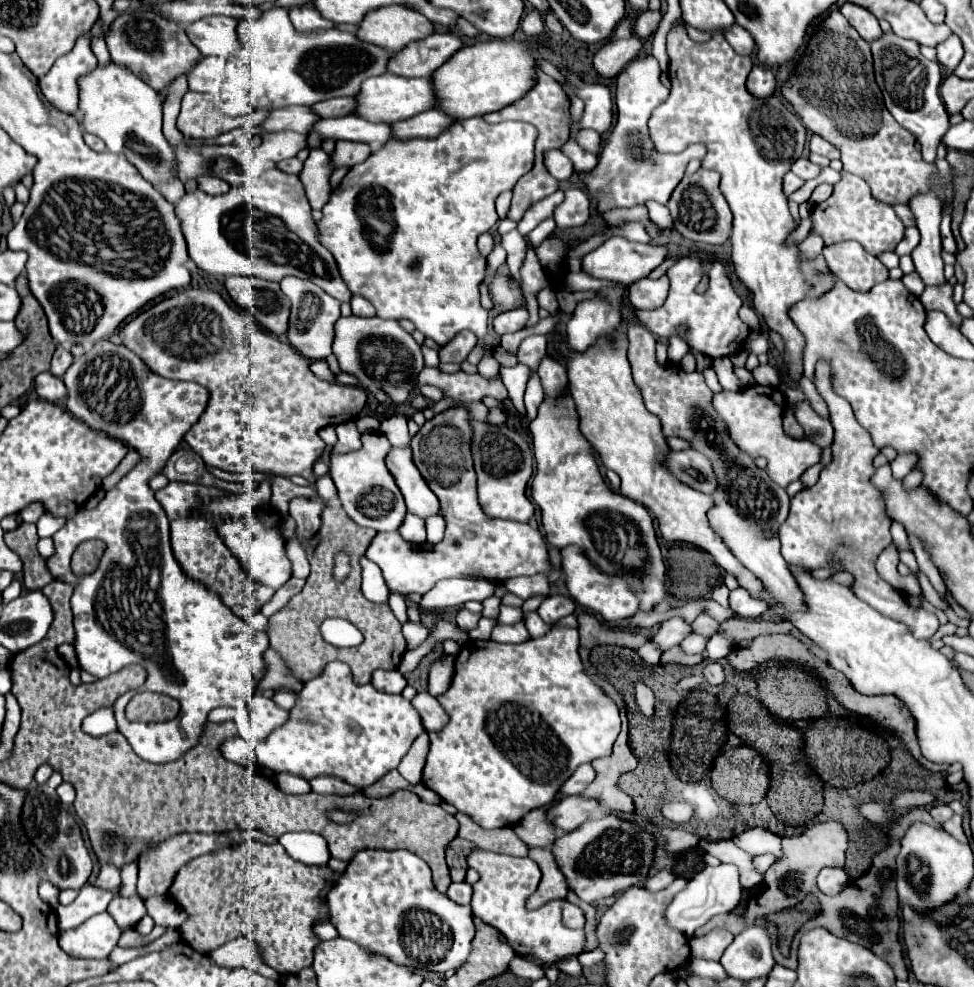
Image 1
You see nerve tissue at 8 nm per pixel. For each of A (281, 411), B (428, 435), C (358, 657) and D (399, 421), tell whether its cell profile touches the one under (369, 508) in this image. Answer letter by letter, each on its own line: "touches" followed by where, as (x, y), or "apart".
A: touches (312, 468)
B: touches (387, 531)
C: touches (354, 520)
D: touches (386, 437)

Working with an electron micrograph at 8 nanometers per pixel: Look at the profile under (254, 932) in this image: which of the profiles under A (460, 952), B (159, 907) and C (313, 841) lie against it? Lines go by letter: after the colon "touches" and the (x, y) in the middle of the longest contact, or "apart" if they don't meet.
A: touches (327, 910)
B: touches (180, 908)
C: touches (299, 860)

